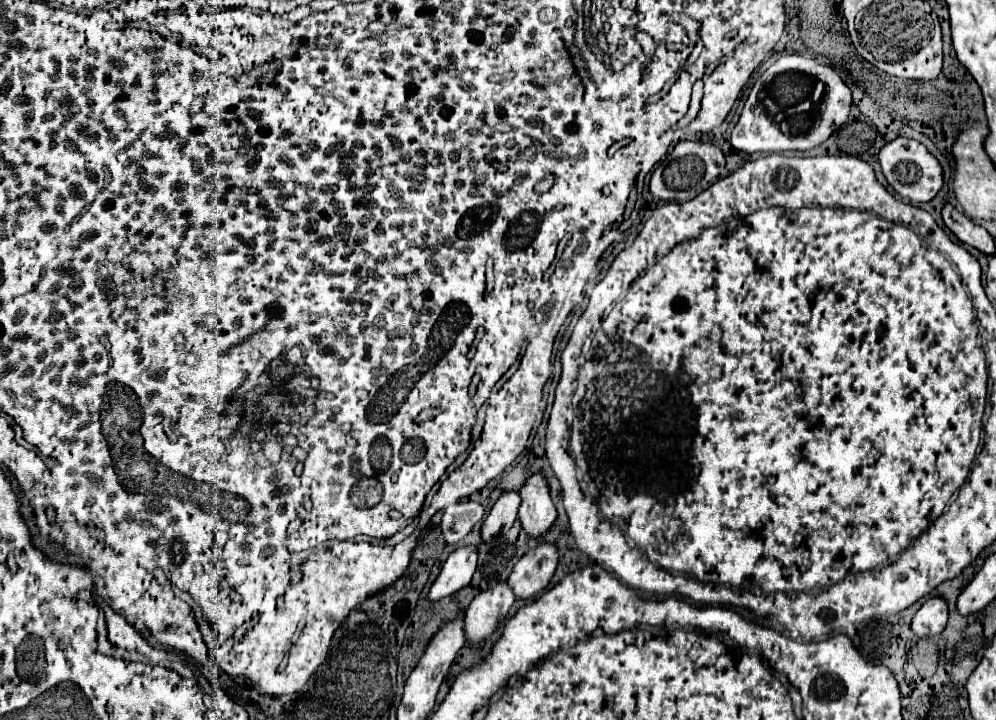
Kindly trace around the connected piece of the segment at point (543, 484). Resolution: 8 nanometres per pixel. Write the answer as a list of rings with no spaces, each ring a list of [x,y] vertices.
[[[533,473],[521,487],[519,521],[529,535],[545,535],[557,519],[555,505],[549,497],[549,485],[543,473]]]

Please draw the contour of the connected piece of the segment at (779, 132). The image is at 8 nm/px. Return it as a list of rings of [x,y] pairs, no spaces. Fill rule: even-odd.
[[[803,55],[779,57],[751,87],[751,93],[743,105],[743,113],[731,133],[731,145],[745,153],[773,153],[773,151],[809,151],[815,145],[821,145],[837,131],[849,117],[851,109],[851,89],[843,79],[827,65],[817,63],[815,59]]]

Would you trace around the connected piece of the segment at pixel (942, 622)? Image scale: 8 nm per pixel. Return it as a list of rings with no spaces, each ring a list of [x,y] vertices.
[[[929,597],[915,613],[911,629],[919,637],[939,635],[947,625],[947,603],[943,597]]]

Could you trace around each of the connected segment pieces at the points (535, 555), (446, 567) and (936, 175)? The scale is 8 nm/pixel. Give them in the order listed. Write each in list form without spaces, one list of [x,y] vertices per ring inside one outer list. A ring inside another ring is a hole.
[[[541,543],[527,551],[513,567],[509,583],[517,597],[533,597],[541,593],[555,573],[559,555],[553,543]]]
[[[475,545],[455,549],[443,563],[441,573],[429,591],[429,599],[437,601],[437,599],[449,597],[455,591],[467,587],[475,573],[475,565],[477,565],[477,547]]]
[[[897,137],[889,143],[885,143],[879,151],[879,163],[883,169],[883,175],[887,179],[887,183],[905,199],[913,201],[913,203],[923,203],[923,201],[931,201],[941,185],[943,185],[943,173],[941,173],[941,165],[939,161],[919,143],[913,139],[905,139],[905,137]]]

